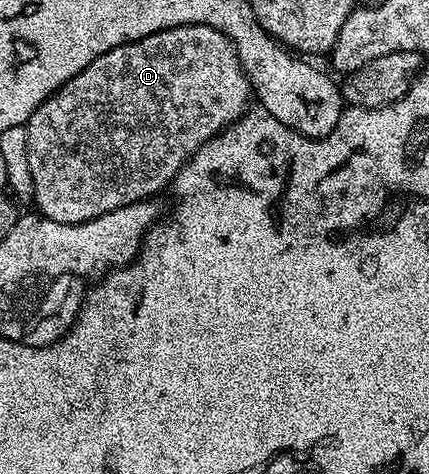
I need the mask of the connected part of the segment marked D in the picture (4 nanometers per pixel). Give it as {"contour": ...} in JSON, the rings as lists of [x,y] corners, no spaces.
{"contour":[[[184,25],[183,27],[169,27],[160,33],[152,33],[140,41],[132,41],[96,57],[92,65],[88,65],[76,77],[72,77],[59,91],[54,91],[32,113],[32,117],[25,123],[26,129],[26,156],[28,169],[32,173],[35,203],[37,214],[45,219],[60,221],[61,223],[83,223],[98,219],[104,213],[127,207],[133,203],[140,203],[154,197],[157,191],[162,191],[173,184],[178,171],[191,159],[193,155],[213,136],[226,127],[231,127],[241,115],[246,114],[252,103],[250,79],[238,60],[234,42],[224,33],[212,29],[208,25]]]}

